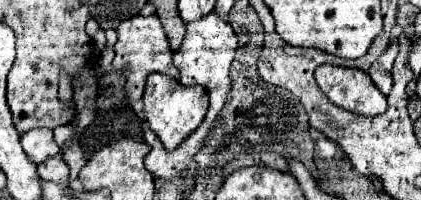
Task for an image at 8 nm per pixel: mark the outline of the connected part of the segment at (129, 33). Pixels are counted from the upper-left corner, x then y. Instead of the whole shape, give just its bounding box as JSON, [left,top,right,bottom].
[113,16,179,100]

